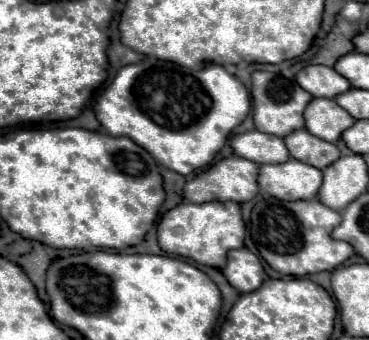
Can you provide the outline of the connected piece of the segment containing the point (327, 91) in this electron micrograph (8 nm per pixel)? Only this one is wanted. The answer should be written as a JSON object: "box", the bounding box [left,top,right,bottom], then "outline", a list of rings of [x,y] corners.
{"box":[296,65,350,99],"outline":[[[308,65],[298,75],[296,81],[304,87],[312,97],[328,97],[334,99],[336,95],[350,89],[348,79],[326,65]]]}

